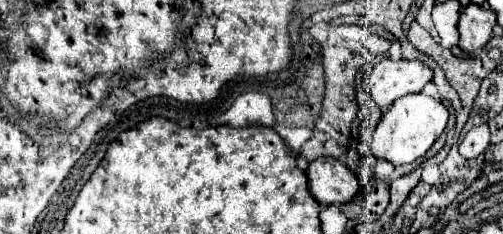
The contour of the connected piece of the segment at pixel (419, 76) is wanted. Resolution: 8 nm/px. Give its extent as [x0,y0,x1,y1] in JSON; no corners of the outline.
[364,60,434,110]

